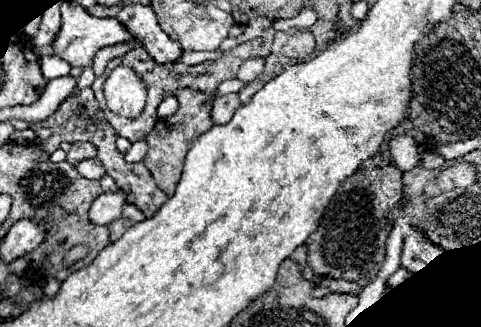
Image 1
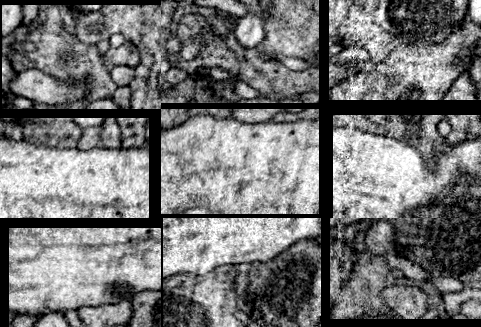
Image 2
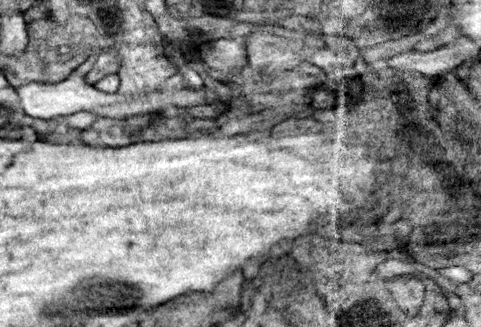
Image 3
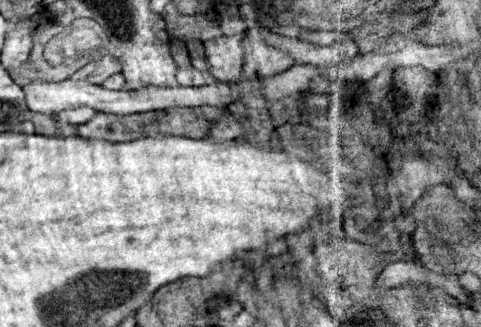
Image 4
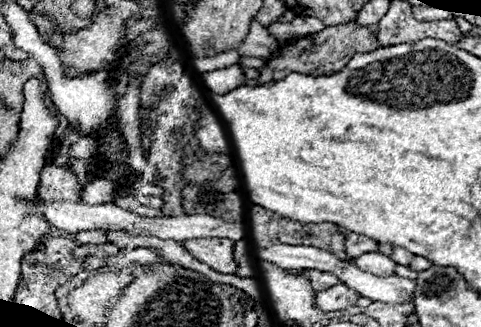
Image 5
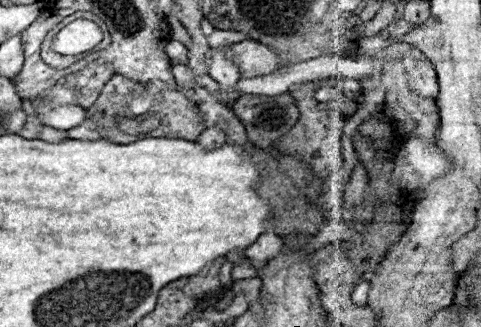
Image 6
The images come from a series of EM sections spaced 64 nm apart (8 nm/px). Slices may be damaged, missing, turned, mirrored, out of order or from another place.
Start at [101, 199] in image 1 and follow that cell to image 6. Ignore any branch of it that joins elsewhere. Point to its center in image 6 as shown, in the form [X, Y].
[55, 115]

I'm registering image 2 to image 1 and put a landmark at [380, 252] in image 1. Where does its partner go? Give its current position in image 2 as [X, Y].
[299, 323]

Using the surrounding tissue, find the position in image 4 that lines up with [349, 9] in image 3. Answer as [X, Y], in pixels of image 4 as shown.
[348, 3]

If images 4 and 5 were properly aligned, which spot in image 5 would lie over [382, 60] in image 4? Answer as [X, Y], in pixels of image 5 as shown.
[87, 215]

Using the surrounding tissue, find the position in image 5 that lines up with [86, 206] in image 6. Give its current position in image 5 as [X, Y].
[384, 174]

